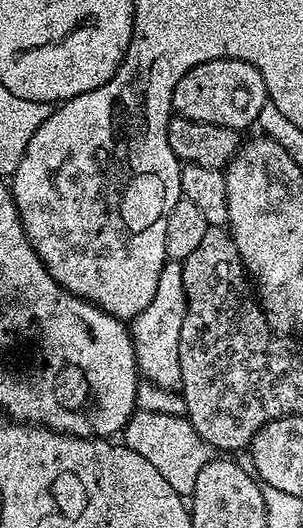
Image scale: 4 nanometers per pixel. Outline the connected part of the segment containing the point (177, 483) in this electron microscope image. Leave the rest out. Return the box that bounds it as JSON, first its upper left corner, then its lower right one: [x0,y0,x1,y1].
[122,409,214,497]

